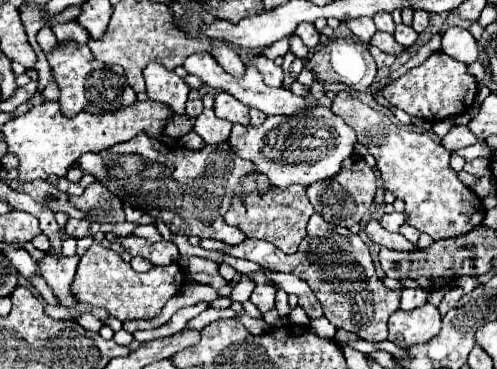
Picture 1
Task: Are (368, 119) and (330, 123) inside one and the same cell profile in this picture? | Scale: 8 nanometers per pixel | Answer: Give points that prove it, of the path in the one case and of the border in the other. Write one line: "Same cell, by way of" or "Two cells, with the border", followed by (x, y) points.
Two cells, with the border (331, 108), (332, 112), (334, 112), (336, 116), (342, 118), (344, 122), (347, 122), (355, 130), (355, 133), (357, 134), (357, 142)

